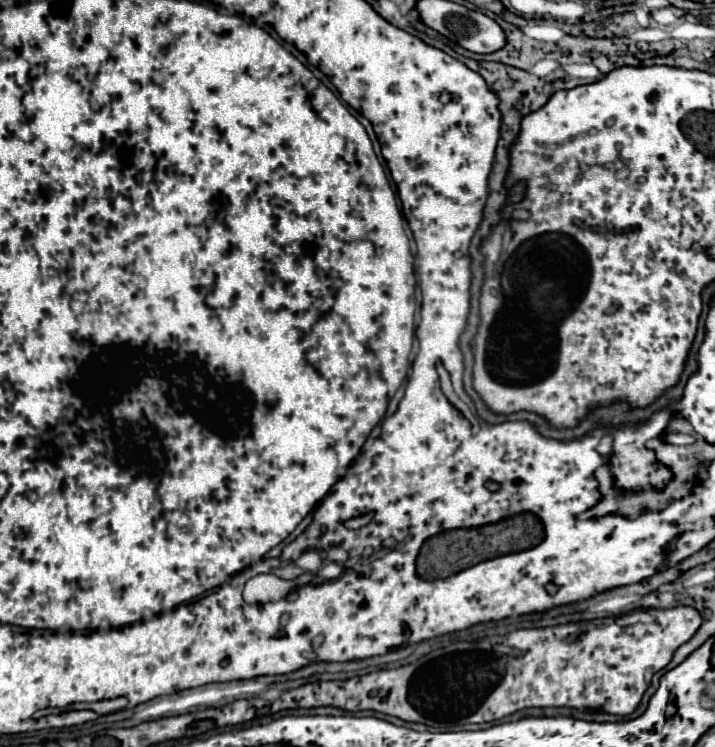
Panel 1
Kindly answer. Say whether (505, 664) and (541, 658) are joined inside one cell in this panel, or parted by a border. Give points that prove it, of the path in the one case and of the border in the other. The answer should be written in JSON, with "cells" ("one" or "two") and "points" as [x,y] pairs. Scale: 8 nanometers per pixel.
{"cells":"one","points":[[529,657]]}

